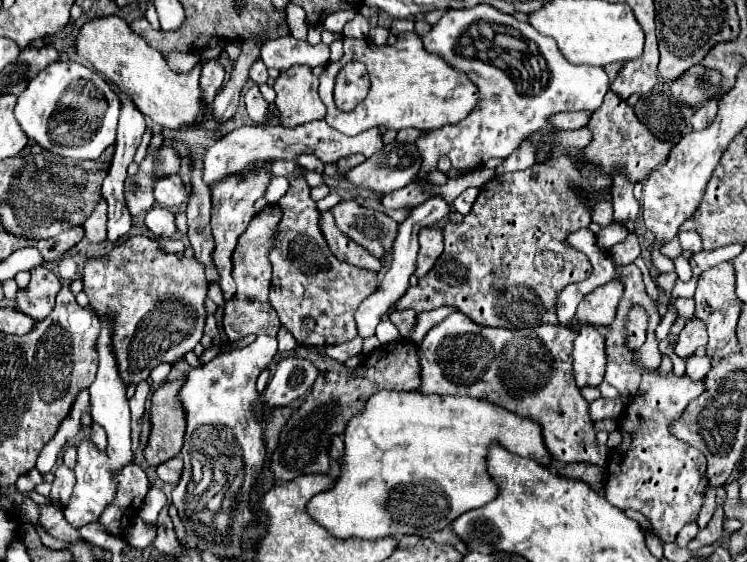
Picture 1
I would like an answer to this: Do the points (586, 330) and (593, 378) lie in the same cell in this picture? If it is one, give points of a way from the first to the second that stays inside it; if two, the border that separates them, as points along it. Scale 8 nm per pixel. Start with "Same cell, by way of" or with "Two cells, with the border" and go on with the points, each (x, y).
Same cell, by way of (584, 341), (597, 361)

